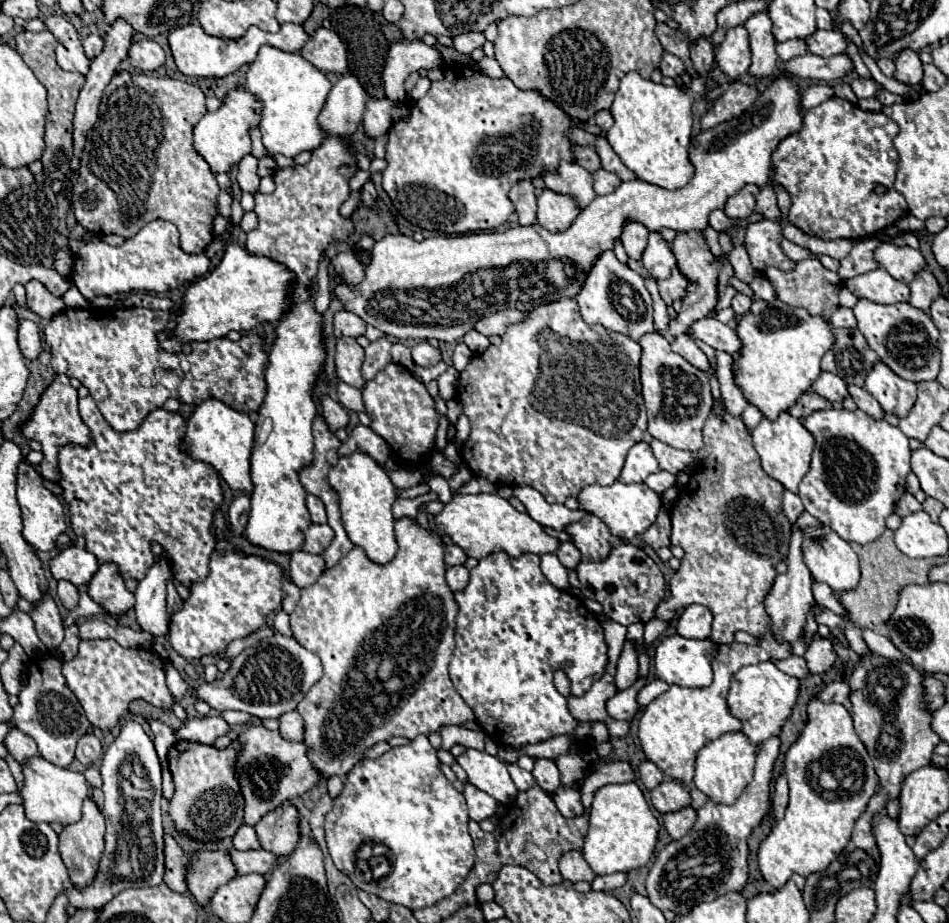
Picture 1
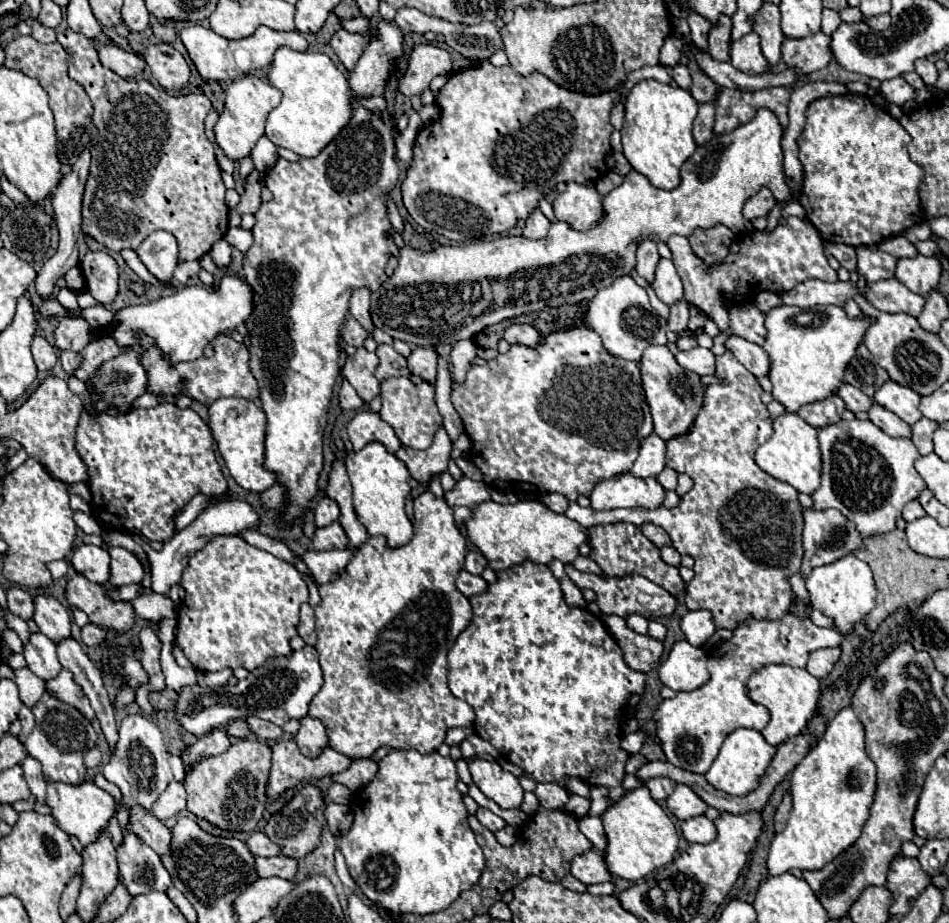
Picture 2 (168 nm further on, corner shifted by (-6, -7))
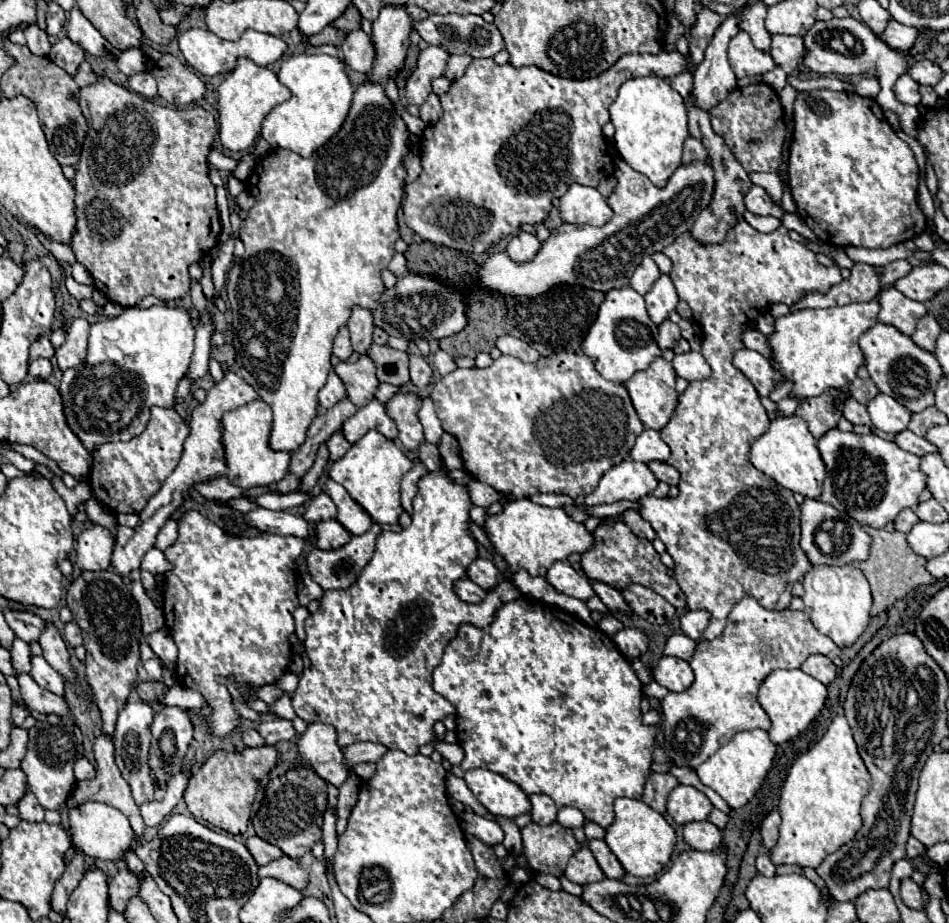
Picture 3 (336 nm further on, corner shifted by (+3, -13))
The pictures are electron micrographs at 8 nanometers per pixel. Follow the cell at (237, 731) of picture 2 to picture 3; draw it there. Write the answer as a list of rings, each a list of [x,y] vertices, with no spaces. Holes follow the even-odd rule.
[[[246,729],[242,733],[242,741],[244,741],[246,747],[260,747],[260,745],[264,745],[264,739],[258,735],[256,729]]]

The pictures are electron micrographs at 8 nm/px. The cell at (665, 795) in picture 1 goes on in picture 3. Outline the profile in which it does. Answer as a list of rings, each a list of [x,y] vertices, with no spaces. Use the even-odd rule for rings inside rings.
[[[678,785],[666,801],[666,813],[678,825],[686,825],[690,821],[704,821],[712,811],[712,803],[704,793],[694,787]]]

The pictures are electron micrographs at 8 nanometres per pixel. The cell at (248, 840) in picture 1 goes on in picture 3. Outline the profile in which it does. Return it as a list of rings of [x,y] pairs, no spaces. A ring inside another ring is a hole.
[[[256,835],[246,839],[246,847],[248,847],[248,851],[252,851],[252,857],[256,859],[258,865],[266,865],[266,863],[270,863],[270,861],[274,861],[274,859],[280,859],[280,857],[284,855],[278,847],[274,847],[274,845],[262,841],[262,839],[256,837]]]

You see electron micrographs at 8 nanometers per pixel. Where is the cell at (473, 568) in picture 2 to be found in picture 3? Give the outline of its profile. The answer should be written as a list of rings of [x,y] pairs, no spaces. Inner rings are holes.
[[[478,557],[470,563],[470,567],[466,571],[466,577],[488,591],[490,587],[494,587],[500,581],[500,571],[496,569],[496,565],[492,561]]]

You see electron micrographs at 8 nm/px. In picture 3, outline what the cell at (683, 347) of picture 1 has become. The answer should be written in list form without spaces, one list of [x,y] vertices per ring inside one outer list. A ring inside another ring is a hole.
[[[688,351],[688,353],[676,355],[672,359],[672,367],[676,369],[676,375],[682,377],[682,379],[686,379],[686,381],[706,379],[712,373],[712,369],[704,361],[704,357],[700,353],[696,353],[696,351]]]

